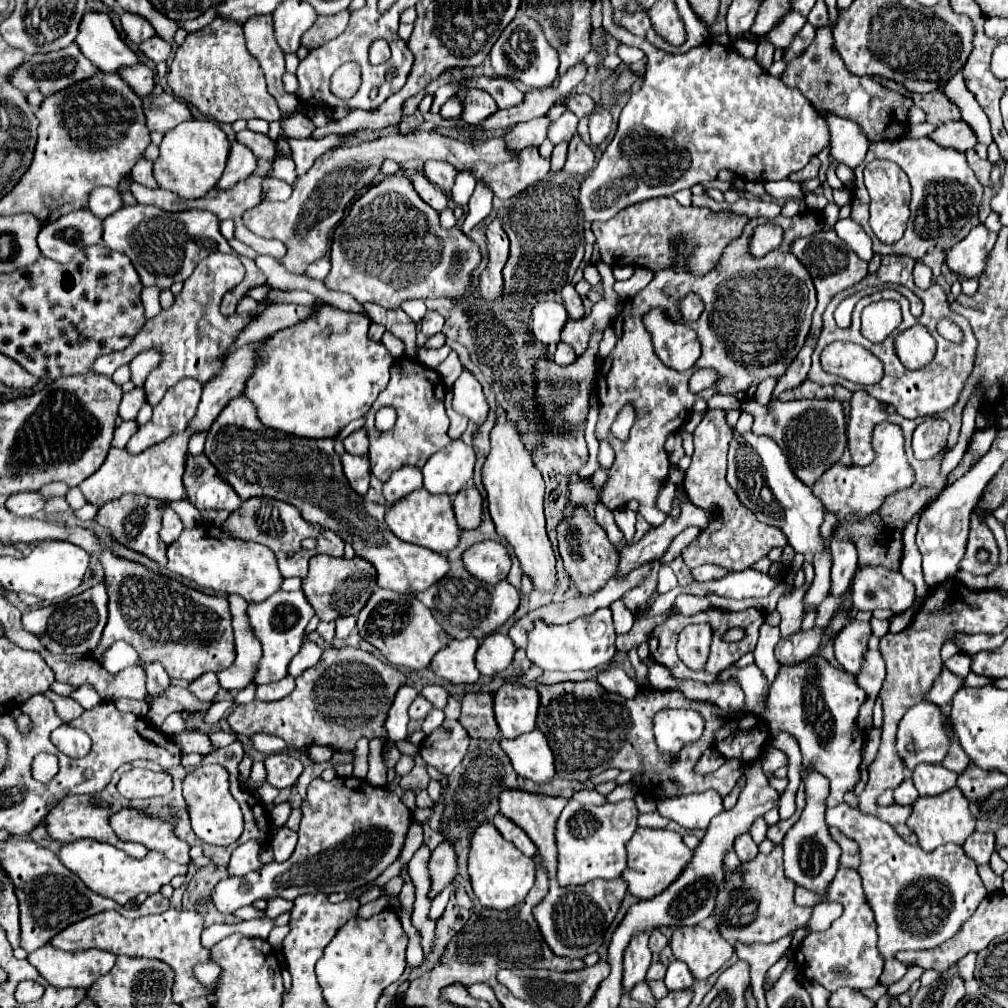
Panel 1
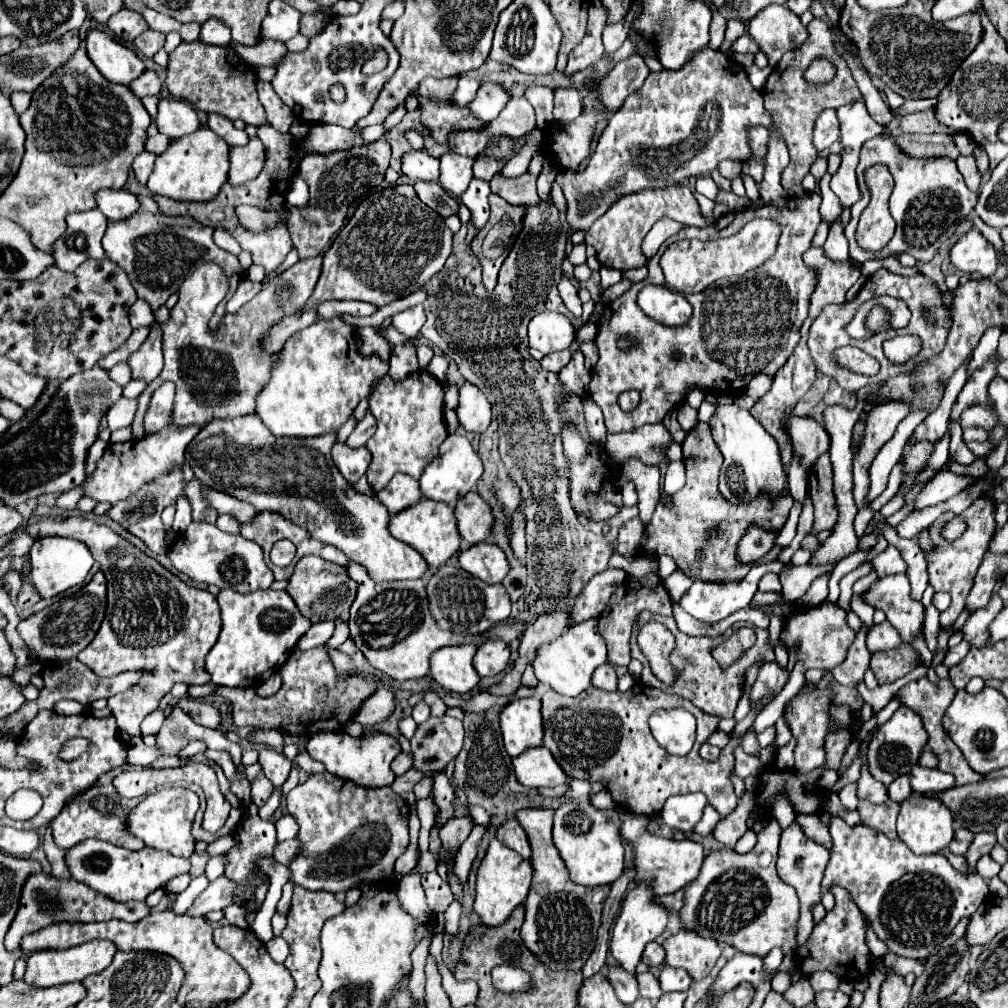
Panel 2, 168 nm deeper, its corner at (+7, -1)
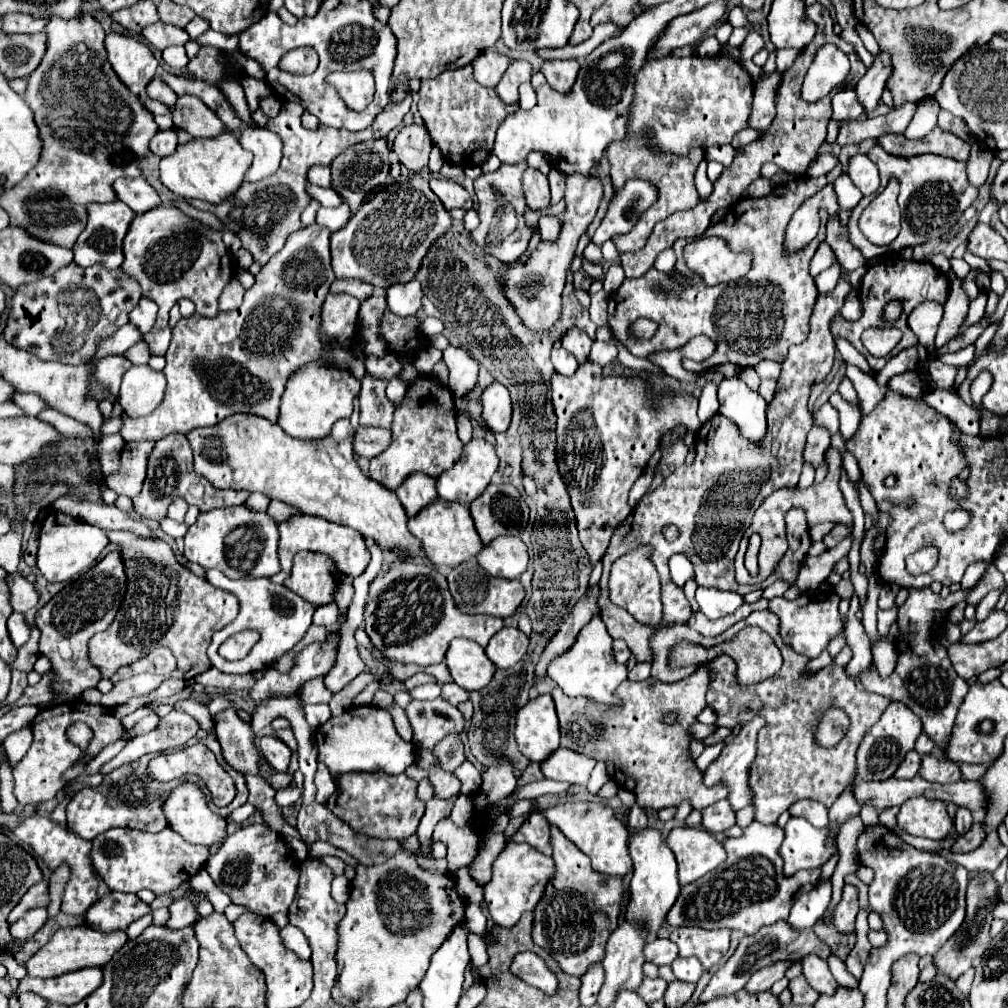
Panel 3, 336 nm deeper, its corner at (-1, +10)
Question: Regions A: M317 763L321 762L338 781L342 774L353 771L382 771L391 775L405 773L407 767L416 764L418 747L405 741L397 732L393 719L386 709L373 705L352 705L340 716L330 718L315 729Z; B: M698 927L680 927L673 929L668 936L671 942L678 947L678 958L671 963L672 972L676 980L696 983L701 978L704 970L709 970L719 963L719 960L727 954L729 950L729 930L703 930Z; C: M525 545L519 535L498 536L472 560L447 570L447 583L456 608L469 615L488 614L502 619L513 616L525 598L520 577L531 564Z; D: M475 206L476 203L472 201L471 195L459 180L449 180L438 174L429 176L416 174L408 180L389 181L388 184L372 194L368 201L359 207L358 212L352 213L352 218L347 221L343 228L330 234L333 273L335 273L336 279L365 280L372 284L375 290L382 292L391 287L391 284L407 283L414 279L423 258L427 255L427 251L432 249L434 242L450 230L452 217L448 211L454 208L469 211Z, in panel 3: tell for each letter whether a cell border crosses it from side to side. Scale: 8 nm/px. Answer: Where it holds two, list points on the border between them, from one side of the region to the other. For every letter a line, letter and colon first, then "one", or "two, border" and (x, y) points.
A: one
B: two, border (678, 957), (693, 956), (704, 969)
C: two, border (476, 557), (476, 561), (491, 575), (500, 578), (519, 579)
D: two, border (429, 176), (428, 183), (430, 189), (448, 210)

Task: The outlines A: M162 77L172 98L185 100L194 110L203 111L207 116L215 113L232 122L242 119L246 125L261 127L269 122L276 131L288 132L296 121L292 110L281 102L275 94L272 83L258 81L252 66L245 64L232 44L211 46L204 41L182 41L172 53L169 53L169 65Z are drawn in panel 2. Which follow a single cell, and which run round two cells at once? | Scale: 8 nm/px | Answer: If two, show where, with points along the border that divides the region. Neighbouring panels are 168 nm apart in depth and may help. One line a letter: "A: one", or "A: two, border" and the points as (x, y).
A: two, border (258, 81), (255, 84), (257, 97), (264, 108), (267, 121)

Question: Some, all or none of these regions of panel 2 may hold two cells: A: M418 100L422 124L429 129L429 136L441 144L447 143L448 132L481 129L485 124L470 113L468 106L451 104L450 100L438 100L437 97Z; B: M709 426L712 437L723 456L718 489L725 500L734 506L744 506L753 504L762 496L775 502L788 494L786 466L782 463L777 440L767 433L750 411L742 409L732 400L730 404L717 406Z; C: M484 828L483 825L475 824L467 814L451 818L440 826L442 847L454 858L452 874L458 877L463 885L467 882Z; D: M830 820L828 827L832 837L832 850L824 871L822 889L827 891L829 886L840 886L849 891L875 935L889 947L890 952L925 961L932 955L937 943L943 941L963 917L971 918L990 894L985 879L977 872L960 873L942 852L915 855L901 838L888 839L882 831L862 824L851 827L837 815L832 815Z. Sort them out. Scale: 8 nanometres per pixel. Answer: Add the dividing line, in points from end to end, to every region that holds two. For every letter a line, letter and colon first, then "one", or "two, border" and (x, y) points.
A: one
B: one
C: two, border (476, 824), (472, 827), (458, 851), (453, 855)
D: one

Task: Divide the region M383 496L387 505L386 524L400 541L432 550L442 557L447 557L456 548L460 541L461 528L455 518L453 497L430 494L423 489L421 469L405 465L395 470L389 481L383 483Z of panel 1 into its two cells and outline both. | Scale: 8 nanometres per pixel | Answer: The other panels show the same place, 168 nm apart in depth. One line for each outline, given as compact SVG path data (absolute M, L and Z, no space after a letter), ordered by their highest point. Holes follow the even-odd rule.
M402 466L395 470L389 481L383 483L383 496L385 505L392 507L396 502L403 500L415 490L423 489L423 475L421 469Z
M426 489L415 490L392 507L387 507L385 521L400 541L432 550L442 557L447 557L456 548L461 537L461 528L454 514L453 497L430 494Z

